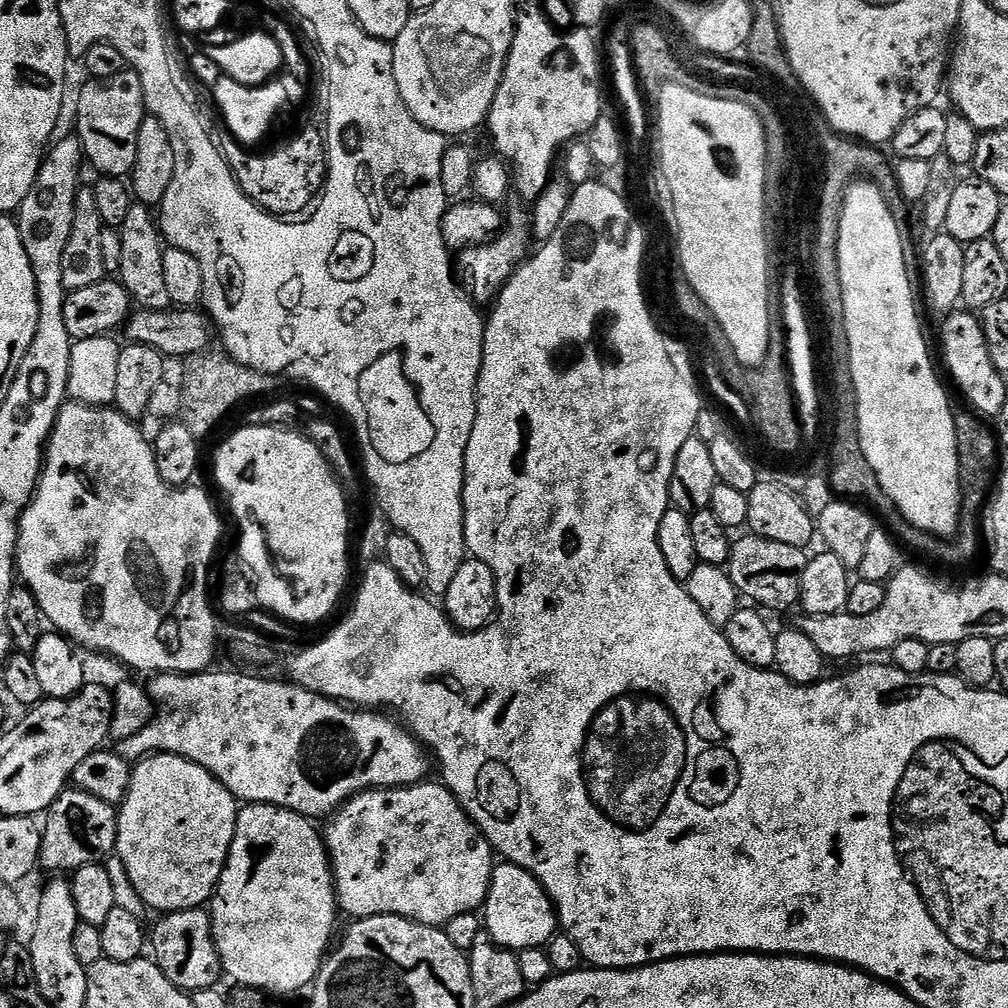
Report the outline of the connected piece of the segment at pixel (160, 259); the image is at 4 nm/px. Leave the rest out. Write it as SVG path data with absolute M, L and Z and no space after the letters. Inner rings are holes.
M133 203L130 214L122 227L124 242L120 252L120 273L118 279L127 292L132 293L132 299L140 308L169 311L174 301L170 286L166 284L166 266L164 265L164 250L166 241L158 227L155 215L151 216L145 205Z

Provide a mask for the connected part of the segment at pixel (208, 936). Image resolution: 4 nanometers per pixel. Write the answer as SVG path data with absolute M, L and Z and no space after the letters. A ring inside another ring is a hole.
M191 908L181 912L169 912L164 914L150 932L150 948L154 953L154 959L160 968L174 982L174 986L183 988L189 994L195 994L208 989L215 989L220 983L220 975L225 975L224 962L220 957L220 947L216 944L216 930L212 924L211 911L204 908Z

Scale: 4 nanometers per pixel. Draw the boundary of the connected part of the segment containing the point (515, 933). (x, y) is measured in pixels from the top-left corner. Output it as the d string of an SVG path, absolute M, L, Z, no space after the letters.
M502 862L493 873L492 889L482 909L483 923L492 943L509 950L543 949L558 932L558 912L544 883L517 864Z

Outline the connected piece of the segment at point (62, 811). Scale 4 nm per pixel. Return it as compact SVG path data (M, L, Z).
M63 791L53 802L48 818L48 824L46 822L43 825L44 845L41 846L40 856L43 870L45 868L46 871L52 872L48 874L68 874L93 863L97 859L96 852L117 851L120 835L117 809L90 792Z

